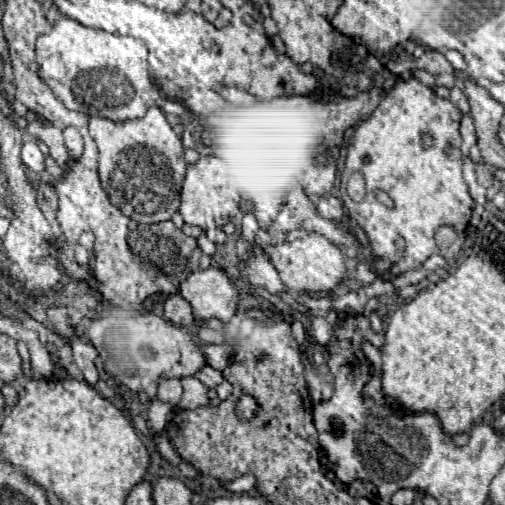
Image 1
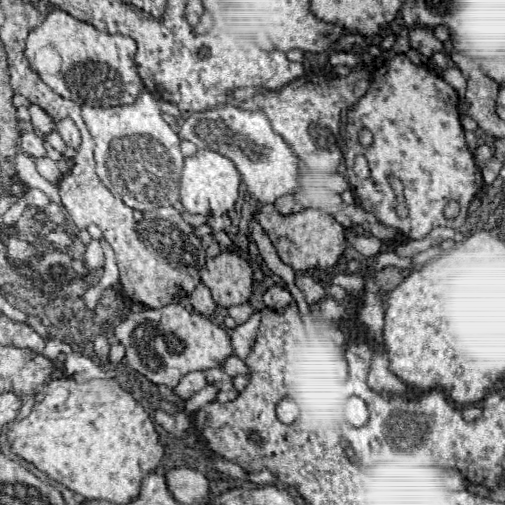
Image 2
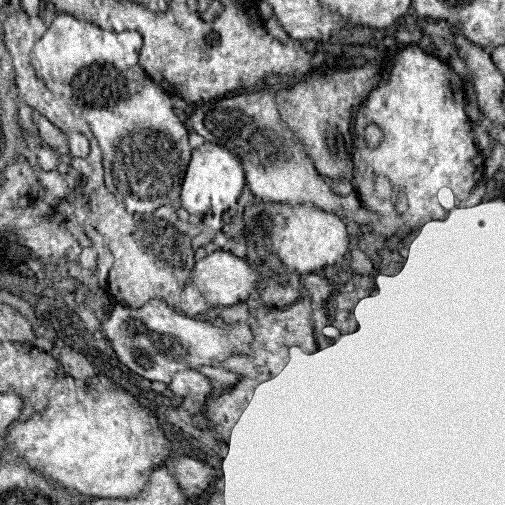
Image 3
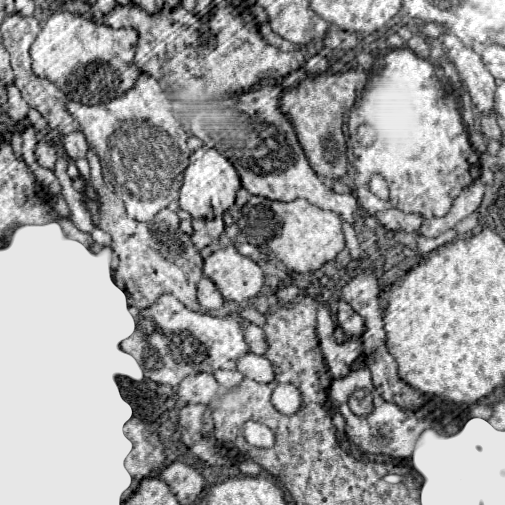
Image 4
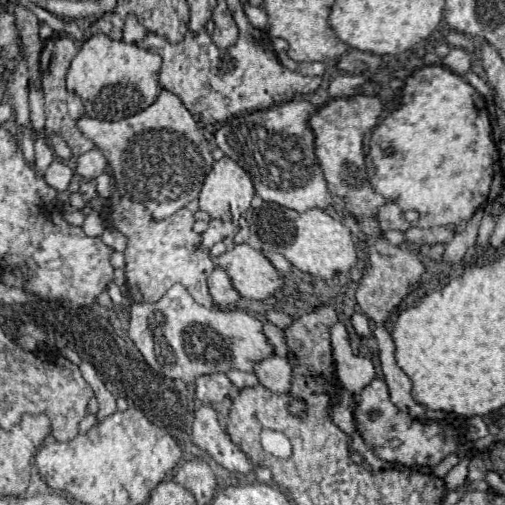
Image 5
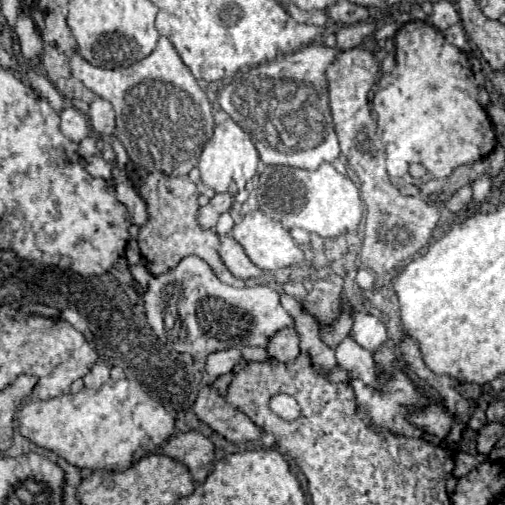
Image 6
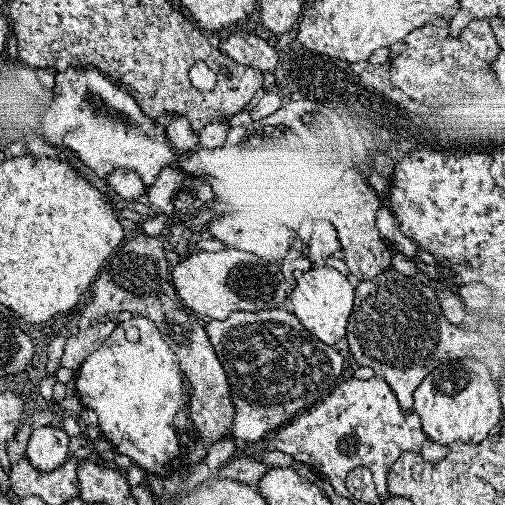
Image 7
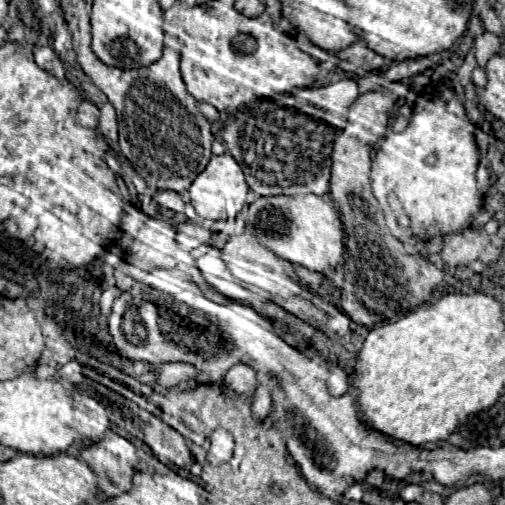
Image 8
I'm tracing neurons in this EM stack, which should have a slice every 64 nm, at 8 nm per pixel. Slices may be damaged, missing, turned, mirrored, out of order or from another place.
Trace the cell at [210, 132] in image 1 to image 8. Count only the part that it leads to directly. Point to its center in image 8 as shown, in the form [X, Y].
[285, 144]

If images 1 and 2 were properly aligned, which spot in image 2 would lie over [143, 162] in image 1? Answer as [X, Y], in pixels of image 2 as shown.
[139, 154]

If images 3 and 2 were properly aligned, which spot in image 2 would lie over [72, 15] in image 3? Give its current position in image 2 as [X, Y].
[66, 9]

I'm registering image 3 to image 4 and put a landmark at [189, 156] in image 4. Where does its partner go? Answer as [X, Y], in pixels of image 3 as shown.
[191, 153]

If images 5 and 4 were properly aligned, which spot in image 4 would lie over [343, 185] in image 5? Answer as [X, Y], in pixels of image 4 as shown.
[330, 169]

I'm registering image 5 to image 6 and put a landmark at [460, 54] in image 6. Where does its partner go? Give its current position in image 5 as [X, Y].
[474, 96]

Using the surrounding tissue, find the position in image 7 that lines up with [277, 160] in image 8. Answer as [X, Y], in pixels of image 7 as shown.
[274, 349]

